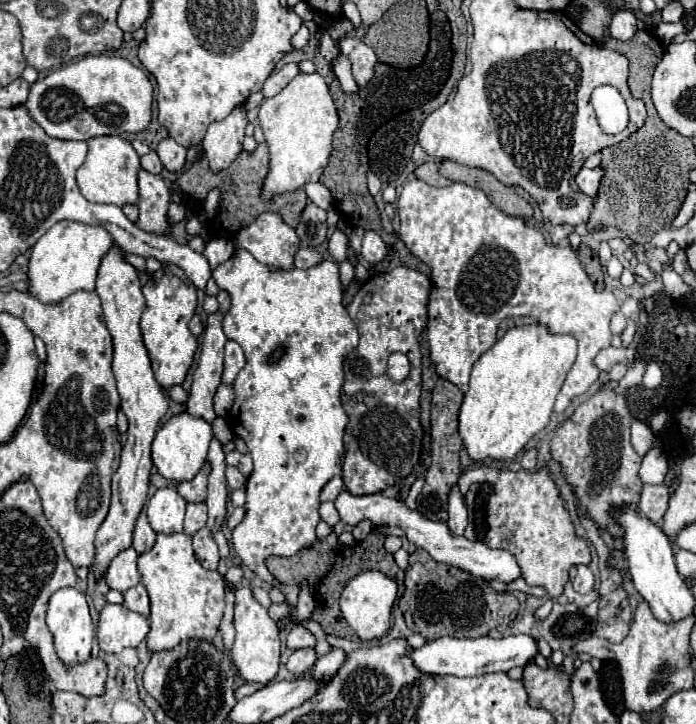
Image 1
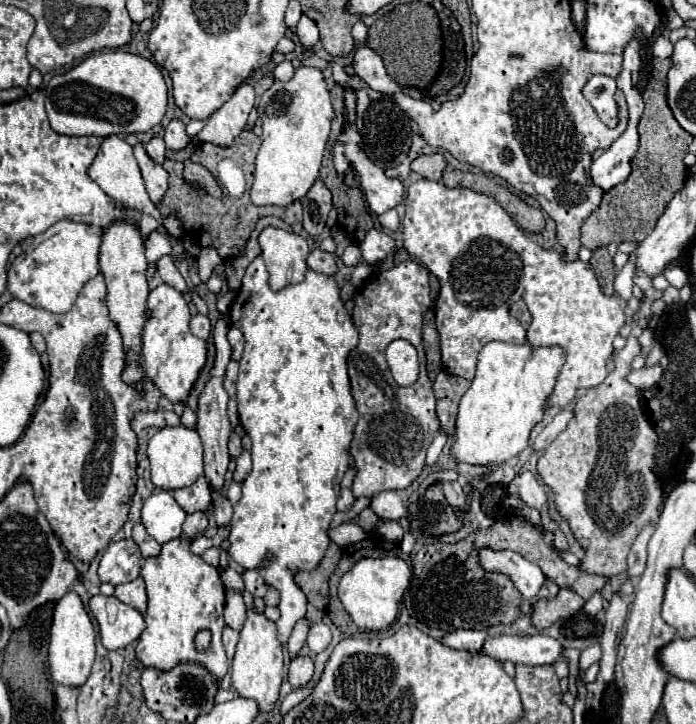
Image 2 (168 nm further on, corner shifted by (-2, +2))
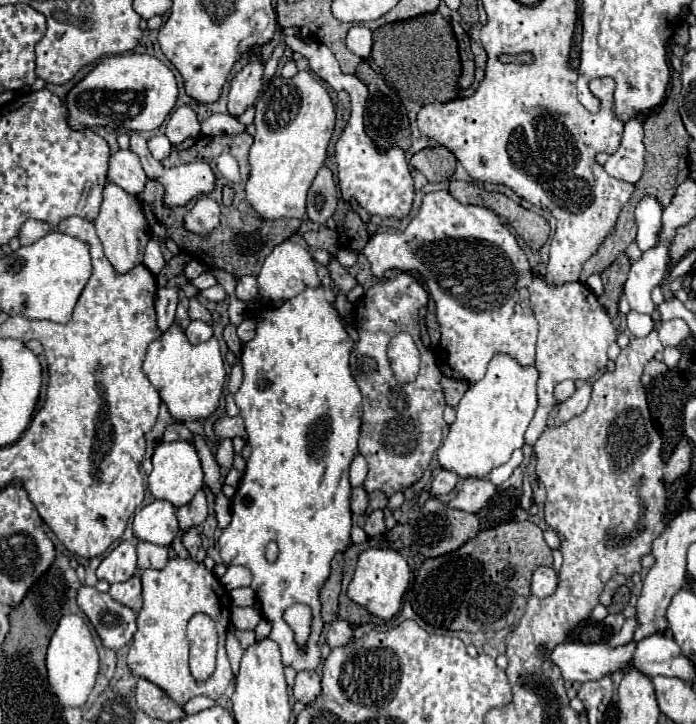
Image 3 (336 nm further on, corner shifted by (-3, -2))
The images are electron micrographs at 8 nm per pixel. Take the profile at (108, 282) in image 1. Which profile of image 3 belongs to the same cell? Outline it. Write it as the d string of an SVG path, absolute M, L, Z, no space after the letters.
M106 184L104 186L104 200L100 206L100 214L94 220L94 226L96 226L98 238L104 246L104 256L114 266L116 274L126 274L128 270L142 264L144 246L150 240L150 228L148 228L148 222L144 218L142 206L138 204L136 196L130 196L128 192L124 192L116 184Z

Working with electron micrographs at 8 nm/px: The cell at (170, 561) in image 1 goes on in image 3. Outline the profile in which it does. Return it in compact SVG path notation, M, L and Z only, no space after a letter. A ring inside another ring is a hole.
M170 558L162 570L142 570L142 596L144 606L138 614L138 632L134 634L134 650L128 652L128 668L134 676L146 678L168 692L172 700L178 704L186 704L190 698L204 694L212 700L222 696L232 680L230 662L224 650L224 638L230 626L230 610L232 604L228 600L218 600L216 594L222 594L222 586L218 578L196 560L182 560ZM194 614L208 614L216 622L218 632L218 656L216 656L216 670L206 682L196 682L188 668L188 640L186 640L186 626Z

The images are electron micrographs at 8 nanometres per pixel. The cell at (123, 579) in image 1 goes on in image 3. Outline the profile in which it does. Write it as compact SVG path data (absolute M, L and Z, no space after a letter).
M122 540L98 566L96 576L100 580L106 580L110 584L114 582L126 582L128 578L132 578L138 572L138 564L136 564L136 546L134 542L126 542Z

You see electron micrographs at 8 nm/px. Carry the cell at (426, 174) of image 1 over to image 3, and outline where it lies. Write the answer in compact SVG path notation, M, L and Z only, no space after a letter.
M424 148L416 152L410 160L410 164L420 170L428 182L444 182L450 180L454 170L456 170L456 158L450 150L446 148Z

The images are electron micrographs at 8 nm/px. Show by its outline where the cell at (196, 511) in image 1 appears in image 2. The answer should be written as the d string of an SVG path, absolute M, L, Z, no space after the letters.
M195 512L195 514L189 514L185 524L183 524L183 534L187 538L195 538L197 534L203 534L207 528L207 514L205 512Z

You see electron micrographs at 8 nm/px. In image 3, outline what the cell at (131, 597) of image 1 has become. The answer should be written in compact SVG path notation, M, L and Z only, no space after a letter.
M132 576L126 582L112 584L110 590L108 590L108 594L116 602L132 608L134 612L140 612L140 608L142 608L142 584L140 584L140 576Z

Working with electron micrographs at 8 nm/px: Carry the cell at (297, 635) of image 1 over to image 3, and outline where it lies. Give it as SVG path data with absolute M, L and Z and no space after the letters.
M336 620L326 634L326 644L330 648L336 648L346 644L350 638L352 638L352 626L346 620Z

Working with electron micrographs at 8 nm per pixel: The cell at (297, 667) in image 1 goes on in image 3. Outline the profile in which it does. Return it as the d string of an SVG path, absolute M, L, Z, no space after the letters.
M302 670L296 674L296 682L294 682L294 696L296 700L310 704L314 702L314 698L320 692L320 676L314 670Z

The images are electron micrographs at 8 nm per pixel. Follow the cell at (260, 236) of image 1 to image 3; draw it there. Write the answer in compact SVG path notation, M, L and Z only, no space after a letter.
M284 240L272 250L272 254L262 264L262 270L258 274L260 296L266 300L288 300L288 298L294 298L298 292L302 292L308 286L320 286L320 280L316 276L316 266L314 266L310 252L292 240Z

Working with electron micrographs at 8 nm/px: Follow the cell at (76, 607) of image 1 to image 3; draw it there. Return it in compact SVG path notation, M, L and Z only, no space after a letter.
M66 614L60 618L58 628L52 634L52 640L48 646L46 666L48 666L48 682L50 682L58 702L62 706L80 706L82 708L96 682L98 650L96 650L88 624L80 616Z

